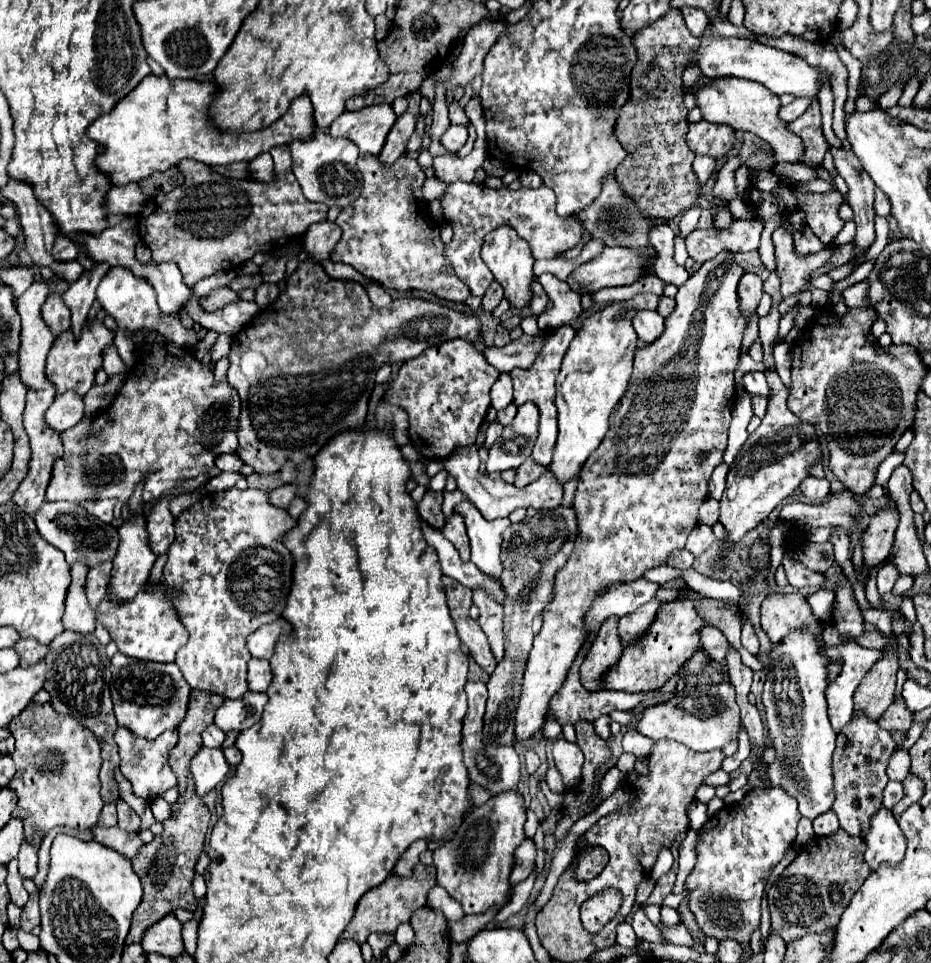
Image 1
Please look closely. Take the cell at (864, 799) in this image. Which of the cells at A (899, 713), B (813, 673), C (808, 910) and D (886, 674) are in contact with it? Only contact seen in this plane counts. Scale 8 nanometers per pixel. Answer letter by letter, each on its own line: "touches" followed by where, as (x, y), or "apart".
A: touches (882, 728)
B: touches (832, 773)
C: touches (851, 835)
D: touches (866, 717)

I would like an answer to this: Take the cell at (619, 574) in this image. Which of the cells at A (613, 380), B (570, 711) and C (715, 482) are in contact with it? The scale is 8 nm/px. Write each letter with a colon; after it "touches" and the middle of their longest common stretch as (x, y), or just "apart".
A: touches (611, 411)
B: touches (548, 703)
C: touches (710, 476)

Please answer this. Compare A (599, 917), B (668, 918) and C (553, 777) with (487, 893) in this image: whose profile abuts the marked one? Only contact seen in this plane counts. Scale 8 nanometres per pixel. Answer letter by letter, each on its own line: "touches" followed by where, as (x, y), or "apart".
A: apart
B: apart
C: apart

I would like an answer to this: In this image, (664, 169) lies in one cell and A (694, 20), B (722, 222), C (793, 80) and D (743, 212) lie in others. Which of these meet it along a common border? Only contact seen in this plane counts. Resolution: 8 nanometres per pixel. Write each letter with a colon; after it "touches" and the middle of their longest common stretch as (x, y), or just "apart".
A: touches (686, 25)
B: apart
C: touches (696, 50)
D: apart

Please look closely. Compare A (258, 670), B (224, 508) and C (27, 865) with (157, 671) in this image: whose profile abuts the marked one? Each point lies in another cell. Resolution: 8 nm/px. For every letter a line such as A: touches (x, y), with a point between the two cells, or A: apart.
A: apart
B: touches (183, 675)
C: apart

